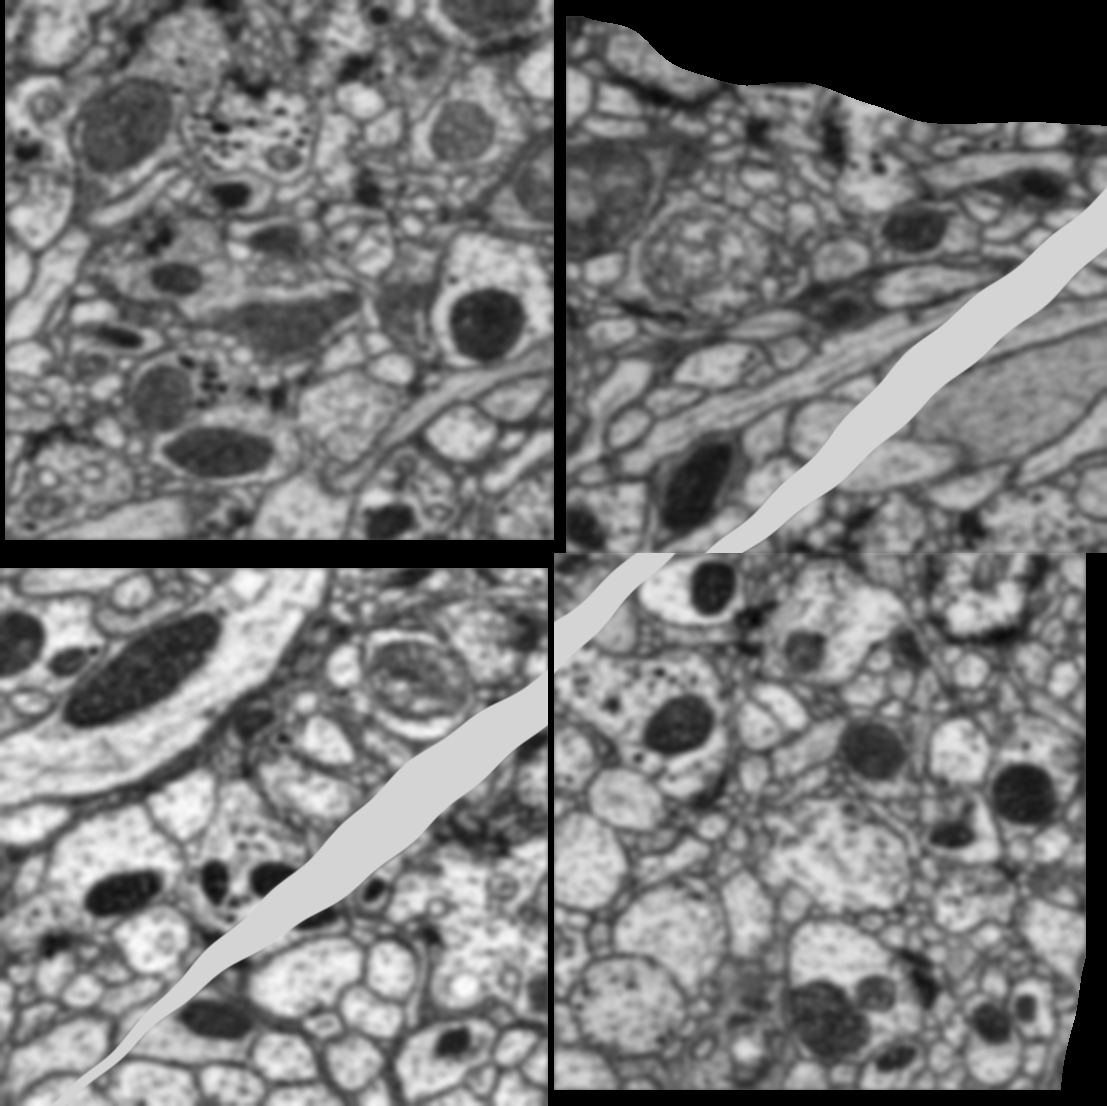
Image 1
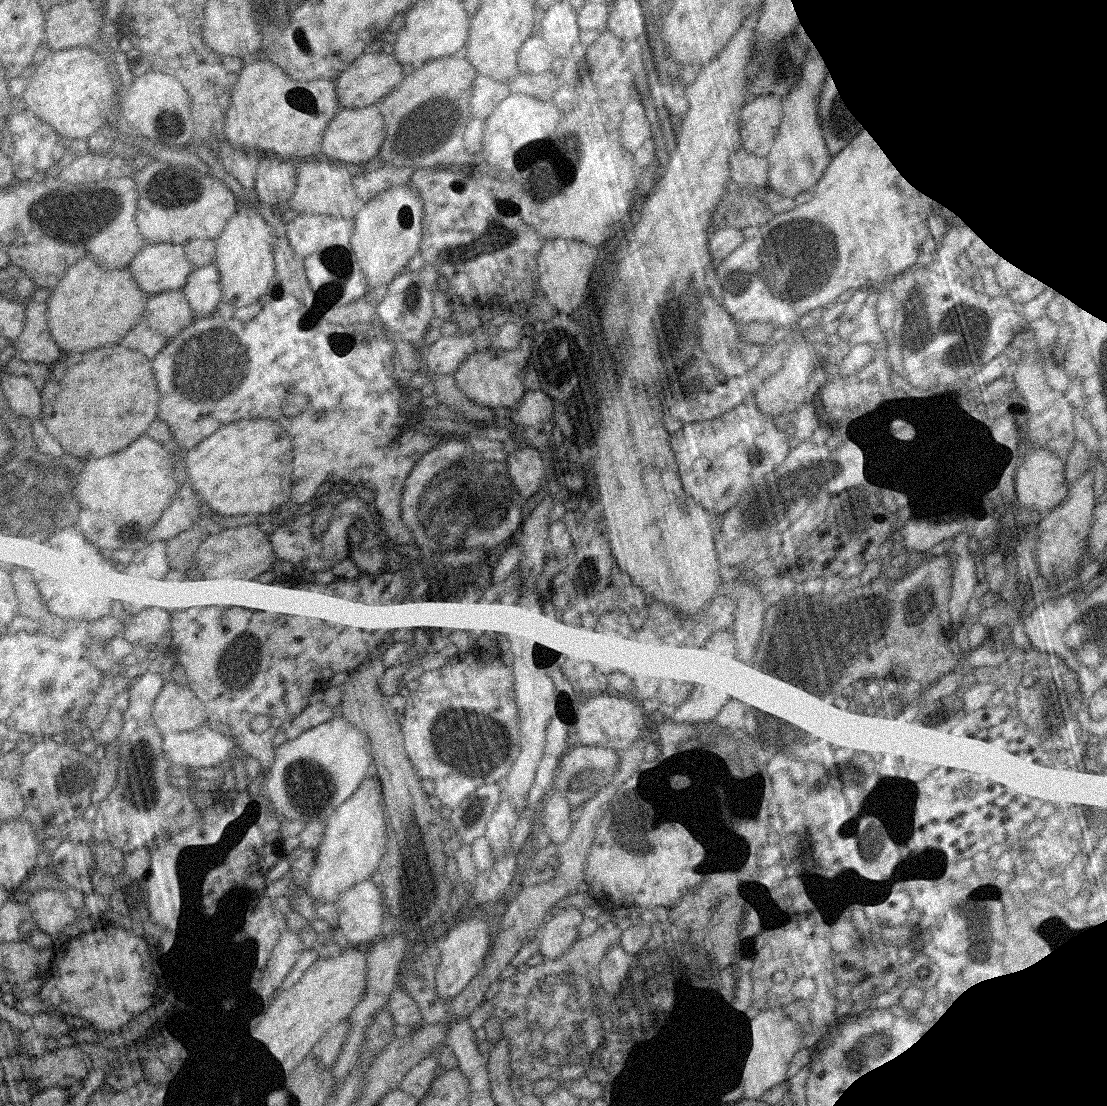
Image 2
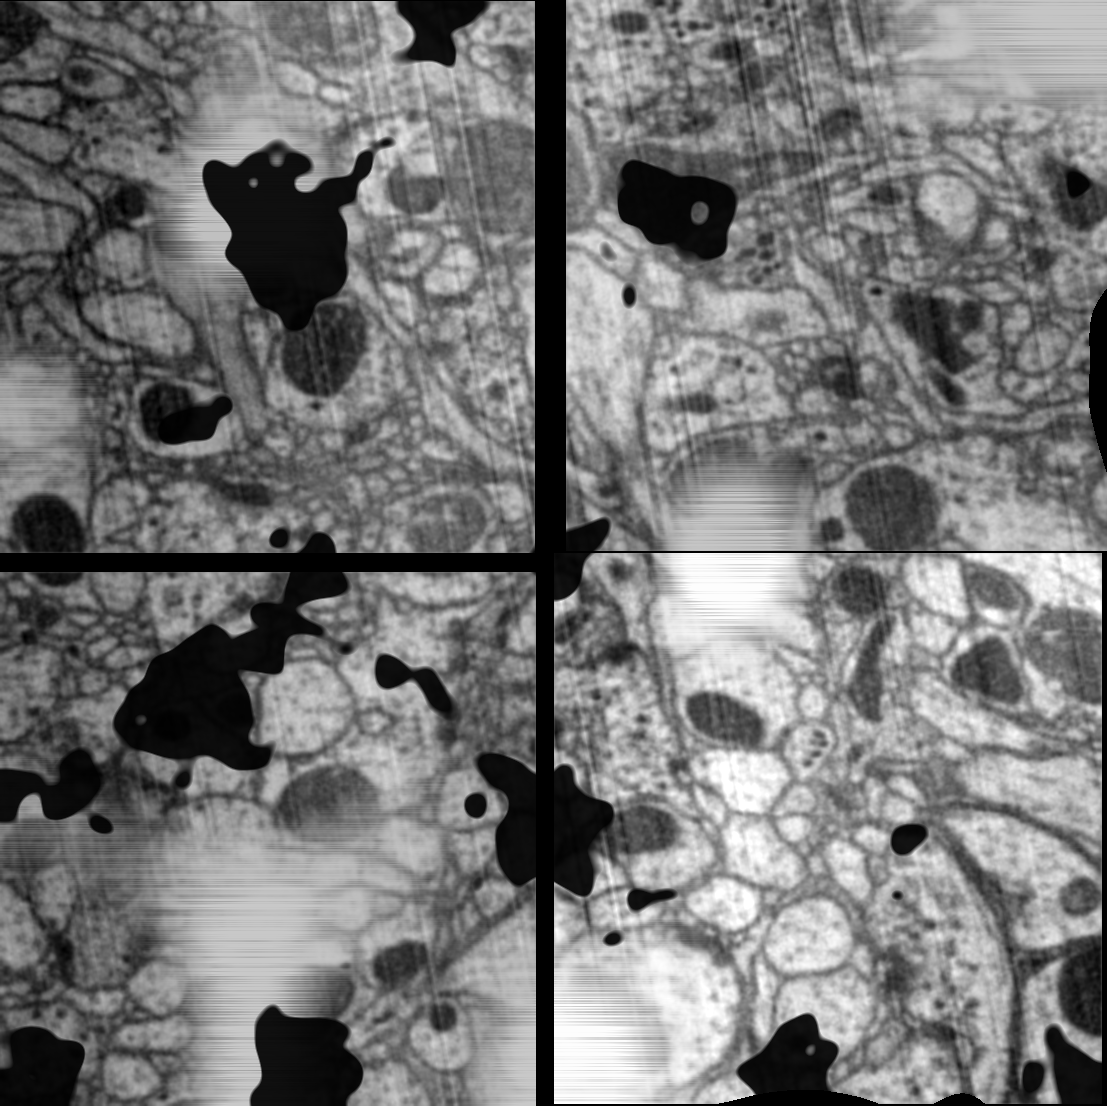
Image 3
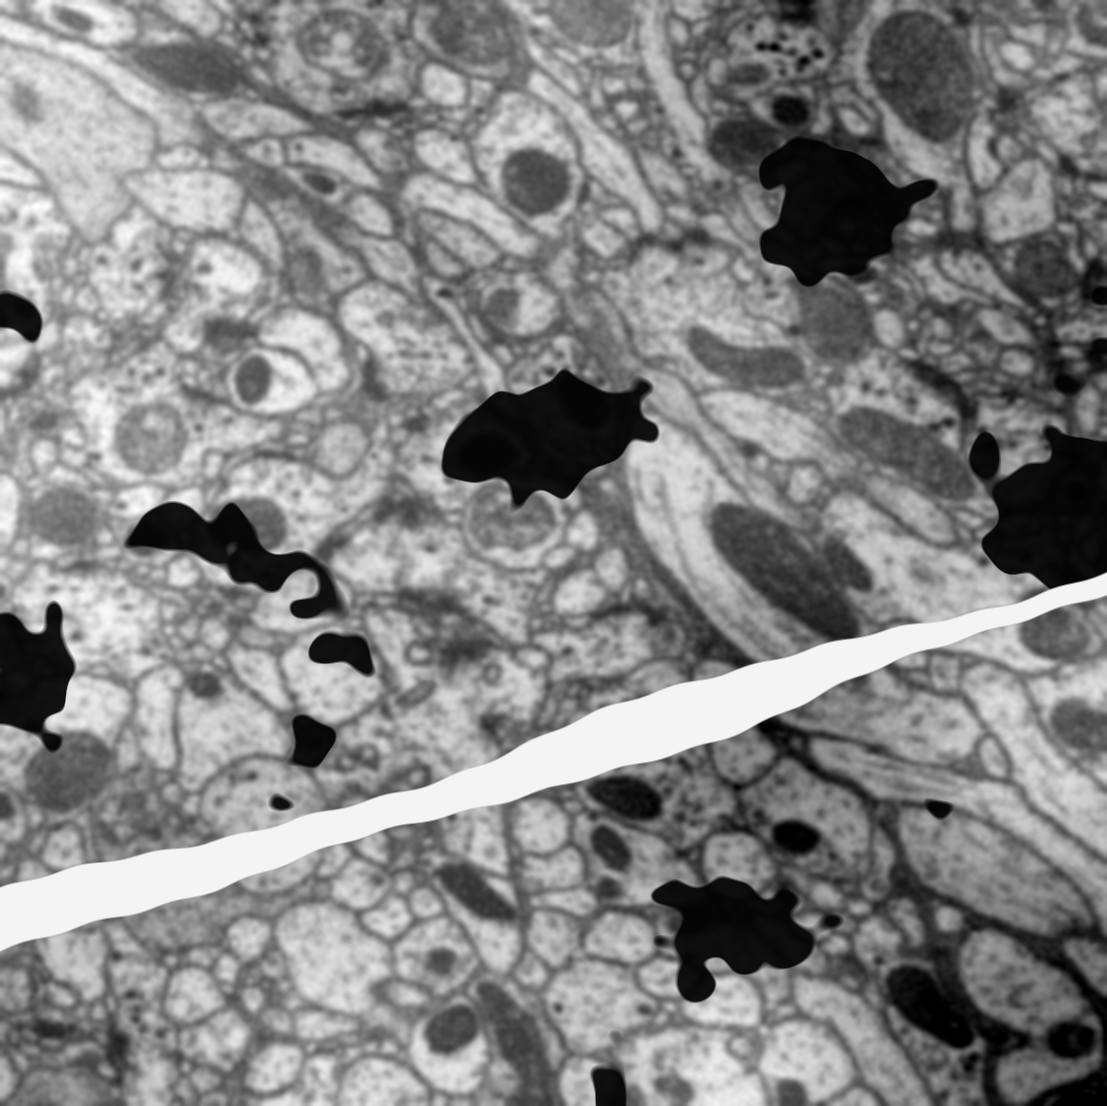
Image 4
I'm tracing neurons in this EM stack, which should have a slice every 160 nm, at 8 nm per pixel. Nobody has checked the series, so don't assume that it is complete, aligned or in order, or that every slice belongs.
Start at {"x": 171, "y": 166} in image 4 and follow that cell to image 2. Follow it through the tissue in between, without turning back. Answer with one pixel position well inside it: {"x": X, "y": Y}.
{"x": 326, "y": 1049}

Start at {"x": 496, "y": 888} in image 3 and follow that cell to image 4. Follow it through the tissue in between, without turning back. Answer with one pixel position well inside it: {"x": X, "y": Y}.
{"x": 532, "y": 974}

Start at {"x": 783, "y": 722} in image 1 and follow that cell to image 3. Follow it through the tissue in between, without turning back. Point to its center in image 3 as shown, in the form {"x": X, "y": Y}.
{"x": 119, "y": 503}

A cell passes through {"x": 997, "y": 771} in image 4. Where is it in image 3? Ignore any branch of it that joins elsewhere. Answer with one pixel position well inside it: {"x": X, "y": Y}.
{"x": 928, "y": 631}

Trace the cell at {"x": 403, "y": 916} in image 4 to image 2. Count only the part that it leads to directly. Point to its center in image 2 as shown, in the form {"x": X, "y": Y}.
{"x": 156, "y": 268}

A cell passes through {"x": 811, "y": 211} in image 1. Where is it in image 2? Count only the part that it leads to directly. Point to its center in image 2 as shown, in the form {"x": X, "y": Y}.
{"x": 500, "y": 1078}

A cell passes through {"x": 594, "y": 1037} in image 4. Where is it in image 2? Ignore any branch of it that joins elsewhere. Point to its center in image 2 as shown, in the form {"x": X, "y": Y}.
{"x": 268, "y": 110}

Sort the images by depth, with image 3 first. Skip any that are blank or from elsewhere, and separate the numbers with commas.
3, 2, 1, 4

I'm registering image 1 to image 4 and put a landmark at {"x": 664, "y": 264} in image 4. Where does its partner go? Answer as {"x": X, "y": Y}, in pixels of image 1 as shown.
{"x": 344, "y": 369}

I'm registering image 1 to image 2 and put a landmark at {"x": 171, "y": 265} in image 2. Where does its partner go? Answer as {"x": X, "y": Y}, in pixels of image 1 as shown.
{"x": 513, "y": 1093}

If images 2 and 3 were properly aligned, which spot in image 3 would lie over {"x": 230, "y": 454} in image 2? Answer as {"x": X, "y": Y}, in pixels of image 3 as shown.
{"x": 295, "y": 723}

